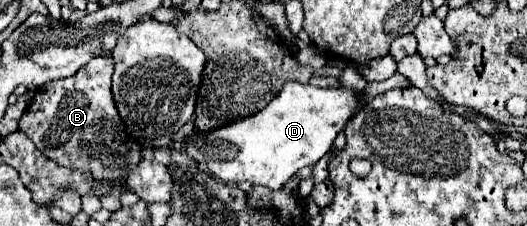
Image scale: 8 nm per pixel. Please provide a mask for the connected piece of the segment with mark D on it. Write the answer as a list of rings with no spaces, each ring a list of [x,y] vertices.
[[[288,81],[284,85],[284,89],[258,113],[238,119],[230,125],[212,129],[212,131],[198,131],[194,129],[194,133],[190,133],[188,137],[184,137],[184,151],[188,157],[192,157],[196,163],[208,163],[210,165],[210,175],[222,179],[222,181],[248,181],[252,185],[262,185],[268,189],[282,189],[284,183],[302,167],[306,165],[314,165],[316,161],[320,161],[330,145],[334,143],[336,135],[344,129],[346,121],[350,119],[350,115],[362,107],[360,103],[360,95],[348,87],[338,87],[338,89],[320,89],[314,85],[302,85],[298,81]]]

